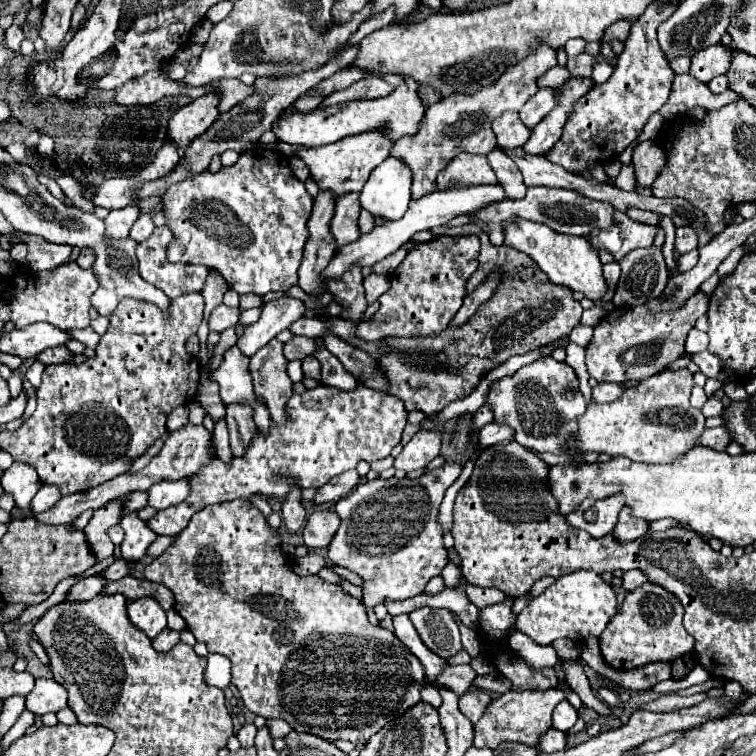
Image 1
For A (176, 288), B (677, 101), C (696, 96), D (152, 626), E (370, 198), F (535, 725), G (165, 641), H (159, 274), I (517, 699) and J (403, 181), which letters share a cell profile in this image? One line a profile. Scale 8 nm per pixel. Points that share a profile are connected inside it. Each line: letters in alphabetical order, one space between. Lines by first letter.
A H
B C
D
E J
F I
G

